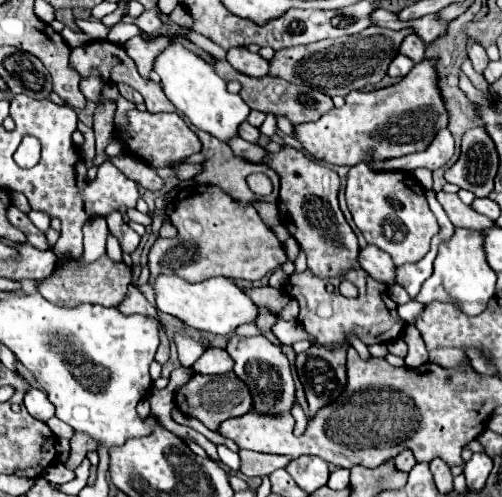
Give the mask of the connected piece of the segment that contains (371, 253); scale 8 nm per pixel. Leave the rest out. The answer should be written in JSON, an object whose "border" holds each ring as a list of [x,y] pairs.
{"border":[[[368,244],[364,250],[360,250],[360,266],[370,276],[374,276],[374,280],[382,280],[382,284],[386,284],[388,288],[392,288],[396,284],[396,280],[394,280],[396,264],[380,248]]]}

